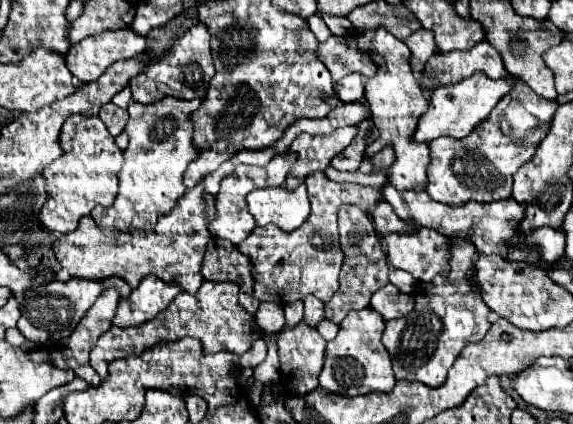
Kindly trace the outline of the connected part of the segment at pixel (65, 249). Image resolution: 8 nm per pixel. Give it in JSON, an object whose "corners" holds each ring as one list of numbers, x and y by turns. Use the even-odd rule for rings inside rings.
{"corners":[[341,103,335,109,331,109,331,113,327,117,323,117,323,119,299,119,297,123,293,123,285,131,283,139,279,139,273,147,267,147,267,149,261,149,261,151,241,151,233,159,223,163,217,171,207,175,195,189,187,189,185,195,173,207,173,211,169,211,167,215,161,215,161,219,157,221,157,225,153,229,135,231,131,235,113,237,111,229,101,229,101,227,95,225,95,221,91,217,85,217,85,219,81,219,79,227,73,233,65,235,63,239,59,239,53,245,53,251,55,251,57,259,59,259,59,263,73,277,81,277,81,279,107,279,107,277,119,275,121,279,125,279,131,285,131,289,135,289,143,277,155,275,155,277,163,279,165,283,179,285,179,287,183,287,183,291,193,295,195,291,199,291,199,287,203,283,201,265,203,265,205,245,211,239,211,233,207,231,207,225,205,225,203,193,217,195,221,179,225,175,229,175,239,163,265,165,273,155,285,153,289,149,291,141,299,133,303,133,303,131,311,133,311,135,323,135,323,133,331,133,337,127,357,125,357,123,361,123,367,117,369,117,369,109,365,105,361,105,361,103,345,103,343,105]]}

